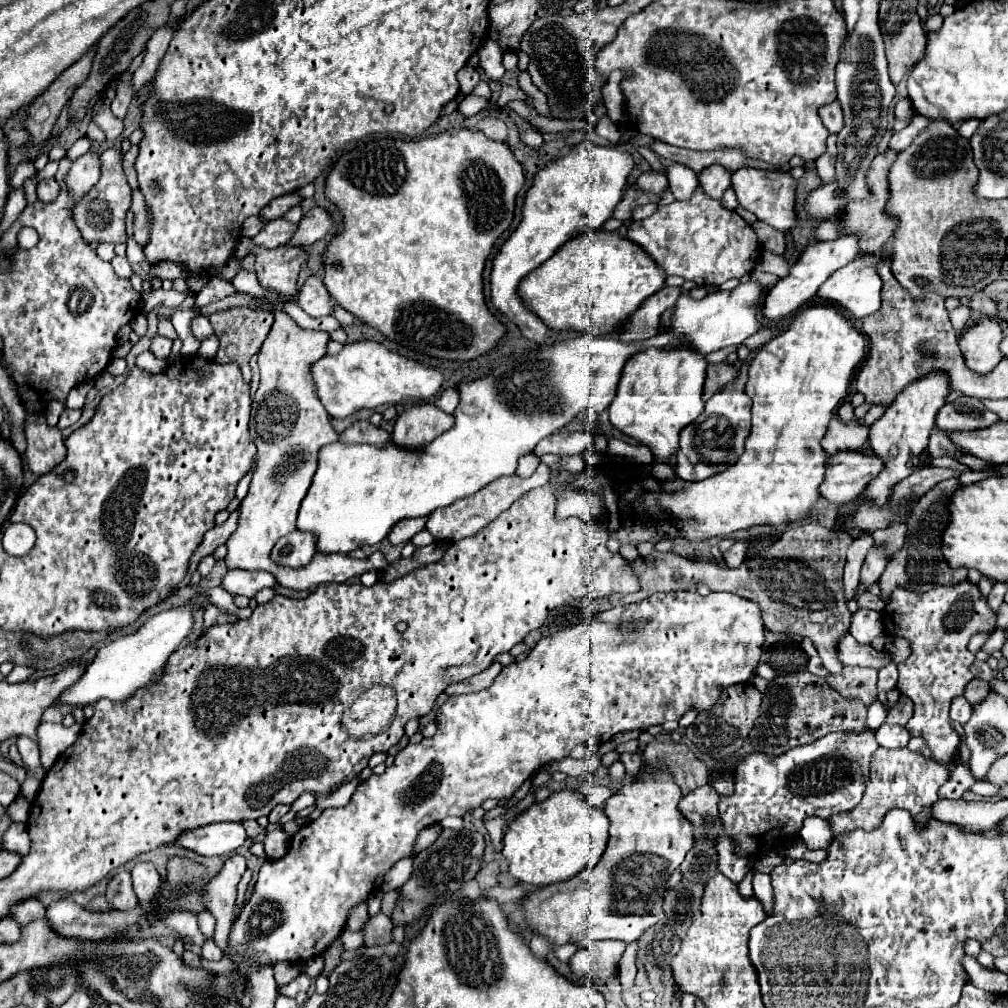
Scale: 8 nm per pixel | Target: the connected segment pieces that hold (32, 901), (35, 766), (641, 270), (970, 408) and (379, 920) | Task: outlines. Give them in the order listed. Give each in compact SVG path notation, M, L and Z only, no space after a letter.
M28 898L28 900L20 902L18 908L12 910L12 916L14 916L22 926L26 926L26 924L32 922L32 920L42 918L44 914L46 914L46 906L44 906L40 900L36 900L36 898Z
M18 736L16 738L16 748L20 752L20 758L22 758L22 764L24 764L24 770L26 774L42 780L46 770L42 768L42 762L40 762L40 750L38 750L38 744L32 742L30 738L26 736Z
M596 230L566 242L550 260L520 282L518 292L552 330L604 336L618 332L646 298L664 288L664 282L666 272L636 242L616 232Z
M962 396L960 400L946 402L936 416L936 428L942 432L968 432L988 428L998 422L998 416L988 412L980 400Z
M380 912L366 922L364 944L366 946L388 946L392 942L392 930L394 930L394 922L386 914Z

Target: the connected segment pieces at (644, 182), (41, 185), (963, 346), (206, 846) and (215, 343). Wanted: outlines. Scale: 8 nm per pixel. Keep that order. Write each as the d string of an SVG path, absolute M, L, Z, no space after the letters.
M648 170L648 172L642 172L638 178L636 178L636 188L644 190L644 192L650 192L650 194L656 194L660 196L666 188L668 188L668 178L666 178L666 172L660 170Z
M42 180L38 182L36 192L38 192L38 200L50 202L50 200L56 200L56 196L60 194L60 186L56 180Z
M980 318L968 332L962 334L958 346L966 366L978 374L988 374L1002 360L1000 352L1002 328L994 318Z
M218 822L182 834L180 846L202 856L220 856L238 850L246 842L246 830L240 822Z
M213 334L212 338L208 338L206 342L202 342L202 346L200 346L198 354L200 354L200 356L204 356L204 358L214 358L214 356L216 356L218 347L219 347L219 340Z

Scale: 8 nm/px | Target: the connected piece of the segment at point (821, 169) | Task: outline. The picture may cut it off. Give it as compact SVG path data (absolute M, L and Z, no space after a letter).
M830 134L826 142L826 152L816 160L816 170L822 180L834 178L834 160L836 160L836 136Z

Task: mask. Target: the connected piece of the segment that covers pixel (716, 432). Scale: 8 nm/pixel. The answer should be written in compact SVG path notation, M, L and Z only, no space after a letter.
M742 364L740 367L739 378L734 384L729 384L716 392L704 408L704 422L702 414L688 424L680 432L680 448L676 454L676 474L678 478L686 482L696 482L710 478L728 466L732 466L738 456L744 452L744 442L750 434L750 398L744 394L744 385L748 380L748 364Z

